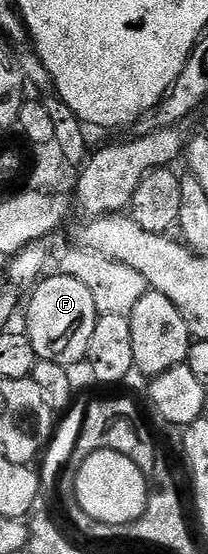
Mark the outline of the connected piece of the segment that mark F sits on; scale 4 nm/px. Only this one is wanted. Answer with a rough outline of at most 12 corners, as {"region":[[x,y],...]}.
{"region":[[55,272],[29,295],[36,359],[75,368],[100,315],[89,288]]}

